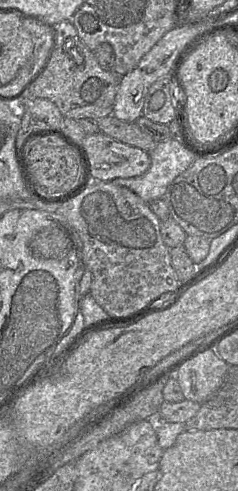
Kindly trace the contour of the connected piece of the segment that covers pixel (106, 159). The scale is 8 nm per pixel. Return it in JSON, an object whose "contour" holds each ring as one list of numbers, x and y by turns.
{"contour":[[101,133,86,135,80,143,72,138,71,140,84,159,88,180,112,181,116,178,137,177,144,174,150,166,148,152,120,143]]}

